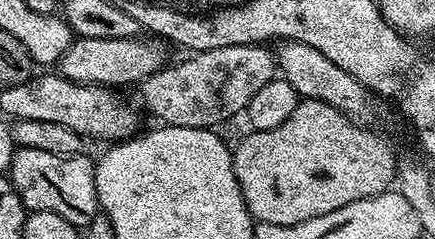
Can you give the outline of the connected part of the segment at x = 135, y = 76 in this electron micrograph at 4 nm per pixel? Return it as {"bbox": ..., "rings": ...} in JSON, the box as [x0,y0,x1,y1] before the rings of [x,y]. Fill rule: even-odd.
{"bbox":[58,35,169,90],"rings":[[[143,35],[130,38],[86,38],[73,39],[72,45],[58,61],[59,75],[79,84],[98,84],[113,90],[123,89],[123,84],[139,85],[150,74],[159,72],[169,63],[169,45],[160,38],[147,38]]]}

